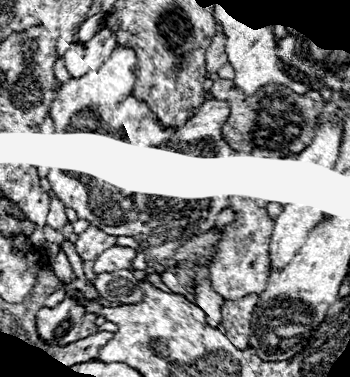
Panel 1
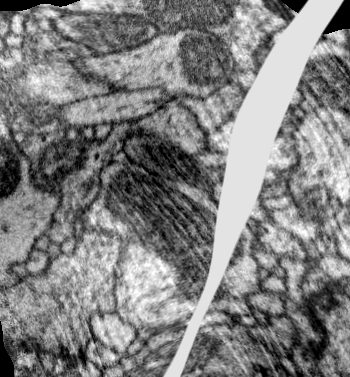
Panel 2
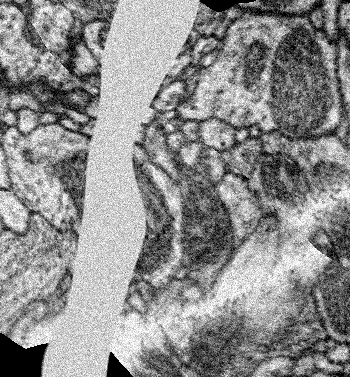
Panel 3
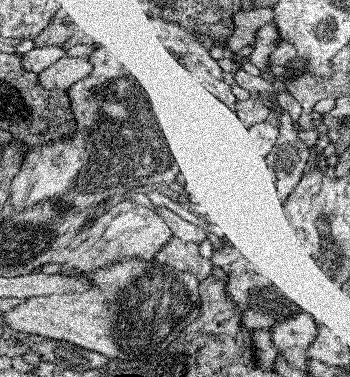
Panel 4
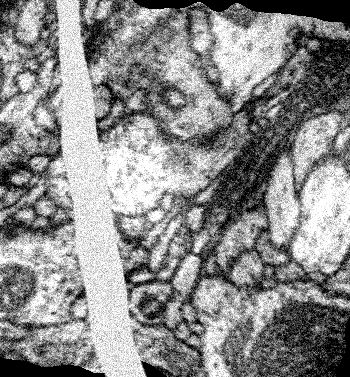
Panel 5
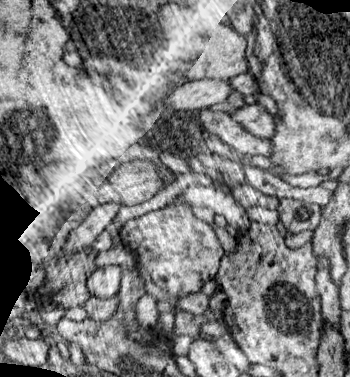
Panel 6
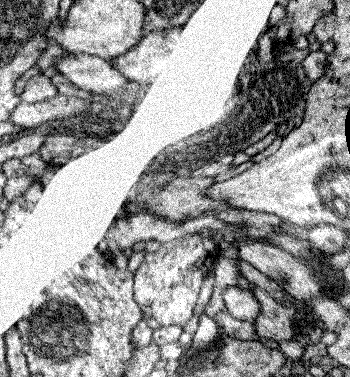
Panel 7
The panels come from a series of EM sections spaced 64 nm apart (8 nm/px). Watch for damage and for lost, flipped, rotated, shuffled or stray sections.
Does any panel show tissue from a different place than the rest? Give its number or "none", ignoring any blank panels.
none

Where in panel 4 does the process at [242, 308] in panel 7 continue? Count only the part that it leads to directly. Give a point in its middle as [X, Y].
[60, 75]

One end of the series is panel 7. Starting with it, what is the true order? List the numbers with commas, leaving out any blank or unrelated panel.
7, 6, 5, 3, 2, 1, 4

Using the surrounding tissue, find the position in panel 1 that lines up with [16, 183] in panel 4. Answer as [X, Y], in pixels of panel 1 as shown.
[226, 98]

